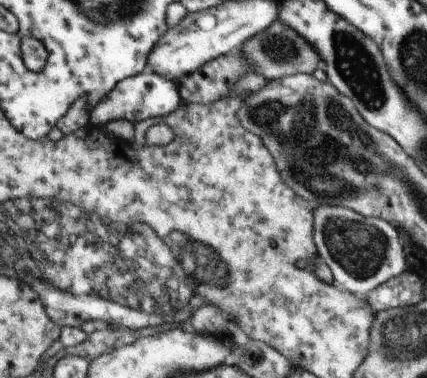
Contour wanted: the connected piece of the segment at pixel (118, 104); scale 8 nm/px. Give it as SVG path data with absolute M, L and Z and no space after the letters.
M147 65L146 69L134 77L122 80L107 97L103 97L89 116L89 122L105 125L111 120L123 118L131 123L138 123L147 119L163 118L175 112L182 104L183 98L176 82L157 74Z

